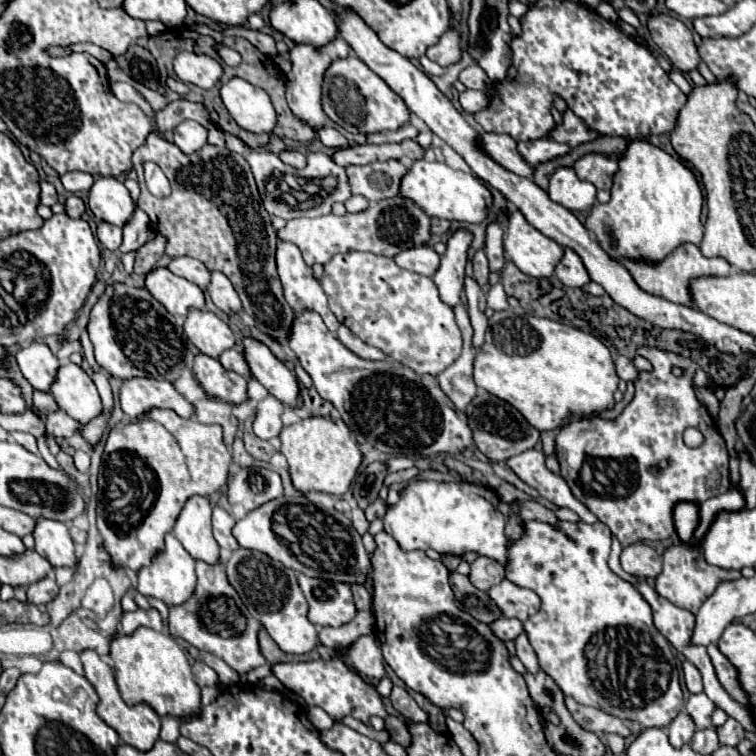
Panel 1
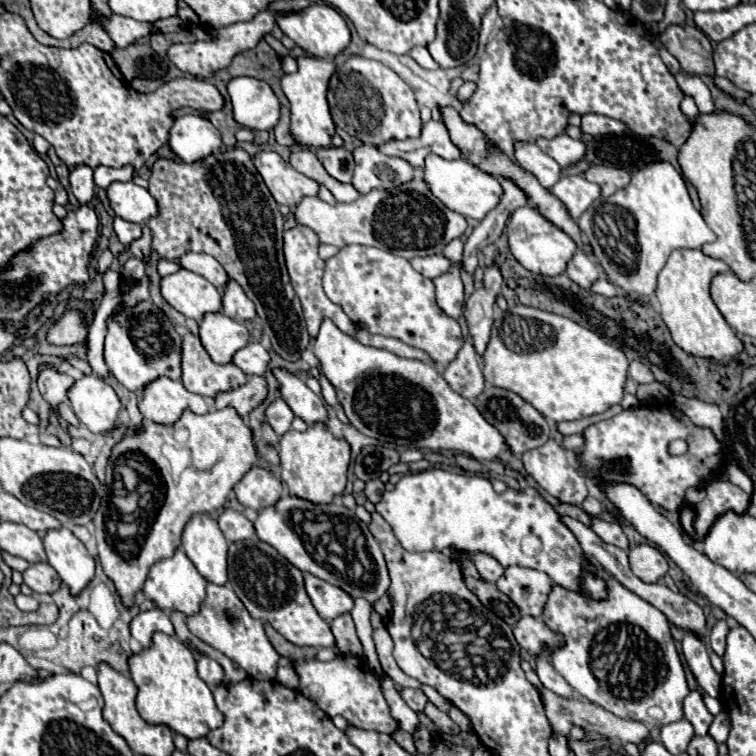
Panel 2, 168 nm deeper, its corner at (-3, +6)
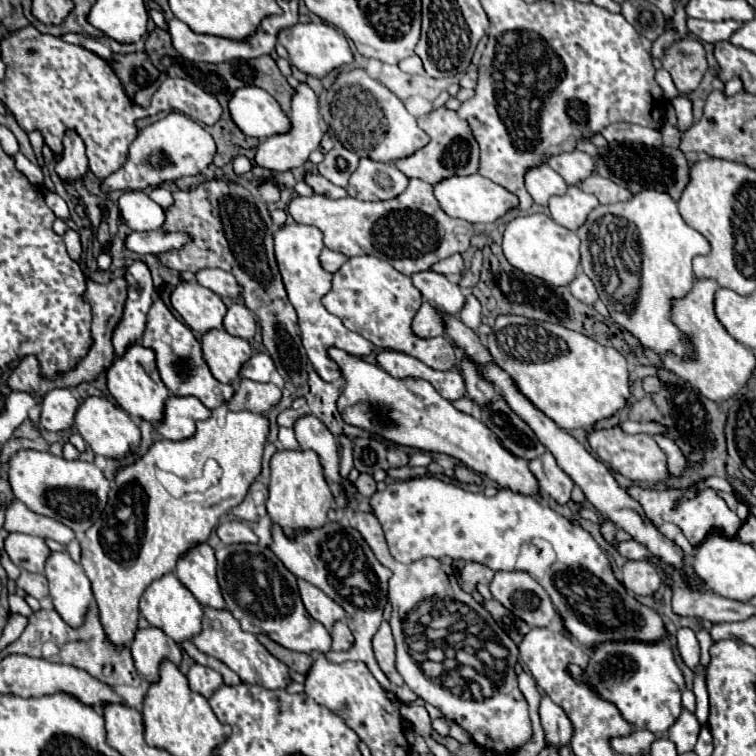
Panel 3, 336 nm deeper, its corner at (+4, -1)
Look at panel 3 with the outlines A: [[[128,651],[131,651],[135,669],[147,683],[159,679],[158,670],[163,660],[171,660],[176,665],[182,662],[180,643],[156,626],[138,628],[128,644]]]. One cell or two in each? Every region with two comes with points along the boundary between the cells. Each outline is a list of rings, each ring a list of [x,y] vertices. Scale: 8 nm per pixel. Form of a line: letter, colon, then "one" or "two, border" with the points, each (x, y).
A: one

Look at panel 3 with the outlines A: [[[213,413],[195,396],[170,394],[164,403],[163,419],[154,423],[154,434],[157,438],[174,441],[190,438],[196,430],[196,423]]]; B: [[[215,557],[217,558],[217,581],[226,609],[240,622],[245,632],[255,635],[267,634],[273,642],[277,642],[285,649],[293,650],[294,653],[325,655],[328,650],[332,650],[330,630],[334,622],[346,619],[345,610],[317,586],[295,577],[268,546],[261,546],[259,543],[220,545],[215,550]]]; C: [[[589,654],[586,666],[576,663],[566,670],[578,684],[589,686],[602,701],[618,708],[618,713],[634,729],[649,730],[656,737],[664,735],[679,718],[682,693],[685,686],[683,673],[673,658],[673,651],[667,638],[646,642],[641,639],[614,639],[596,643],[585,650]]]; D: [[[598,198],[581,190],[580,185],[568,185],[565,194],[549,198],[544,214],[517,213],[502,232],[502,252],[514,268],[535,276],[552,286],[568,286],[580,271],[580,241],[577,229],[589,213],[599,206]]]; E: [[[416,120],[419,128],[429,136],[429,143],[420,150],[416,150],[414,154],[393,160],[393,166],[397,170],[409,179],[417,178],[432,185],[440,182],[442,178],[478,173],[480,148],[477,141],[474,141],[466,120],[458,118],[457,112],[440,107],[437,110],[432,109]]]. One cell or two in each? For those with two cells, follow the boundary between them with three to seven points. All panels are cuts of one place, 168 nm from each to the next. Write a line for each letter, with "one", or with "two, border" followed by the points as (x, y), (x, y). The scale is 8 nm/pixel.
A: one
B: two, border (298, 579), (297, 588), (304, 608), (329, 631)
C: one
D: two, border (546, 211), (555, 221), (575, 231)
E: one

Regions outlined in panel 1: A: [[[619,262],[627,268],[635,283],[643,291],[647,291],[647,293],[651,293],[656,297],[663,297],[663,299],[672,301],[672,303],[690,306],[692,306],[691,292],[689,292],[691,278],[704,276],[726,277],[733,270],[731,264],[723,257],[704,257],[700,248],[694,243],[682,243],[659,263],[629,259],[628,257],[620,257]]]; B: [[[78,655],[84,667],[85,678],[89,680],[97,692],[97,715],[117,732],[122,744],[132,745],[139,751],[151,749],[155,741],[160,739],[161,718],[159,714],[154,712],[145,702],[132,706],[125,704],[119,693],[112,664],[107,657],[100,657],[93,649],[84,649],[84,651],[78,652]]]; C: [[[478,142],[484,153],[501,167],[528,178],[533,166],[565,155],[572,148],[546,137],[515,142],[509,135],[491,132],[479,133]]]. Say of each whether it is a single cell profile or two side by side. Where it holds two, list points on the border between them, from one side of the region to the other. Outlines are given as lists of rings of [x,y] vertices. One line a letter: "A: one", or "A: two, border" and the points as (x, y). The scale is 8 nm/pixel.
A: one
B: one
C: two, border (517, 142), (516, 149), (523, 159), (532, 166)

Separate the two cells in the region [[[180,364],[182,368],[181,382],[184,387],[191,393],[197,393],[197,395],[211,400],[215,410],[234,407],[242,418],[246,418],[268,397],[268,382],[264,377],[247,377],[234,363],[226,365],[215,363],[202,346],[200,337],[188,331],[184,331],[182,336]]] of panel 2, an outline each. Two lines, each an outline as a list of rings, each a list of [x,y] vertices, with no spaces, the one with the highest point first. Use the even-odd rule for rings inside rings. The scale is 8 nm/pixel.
[[[184,331],[181,345],[181,382],[184,387],[209,400],[222,392],[244,385],[248,377],[234,363],[215,363],[202,346],[200,337]]]
[[[249,376],[247,382],[236,389],[225,391],[211,400],[215,410],[234,407],[242,418],[248,417],[253,409],[268,397],[268,382],[262,376]]]

